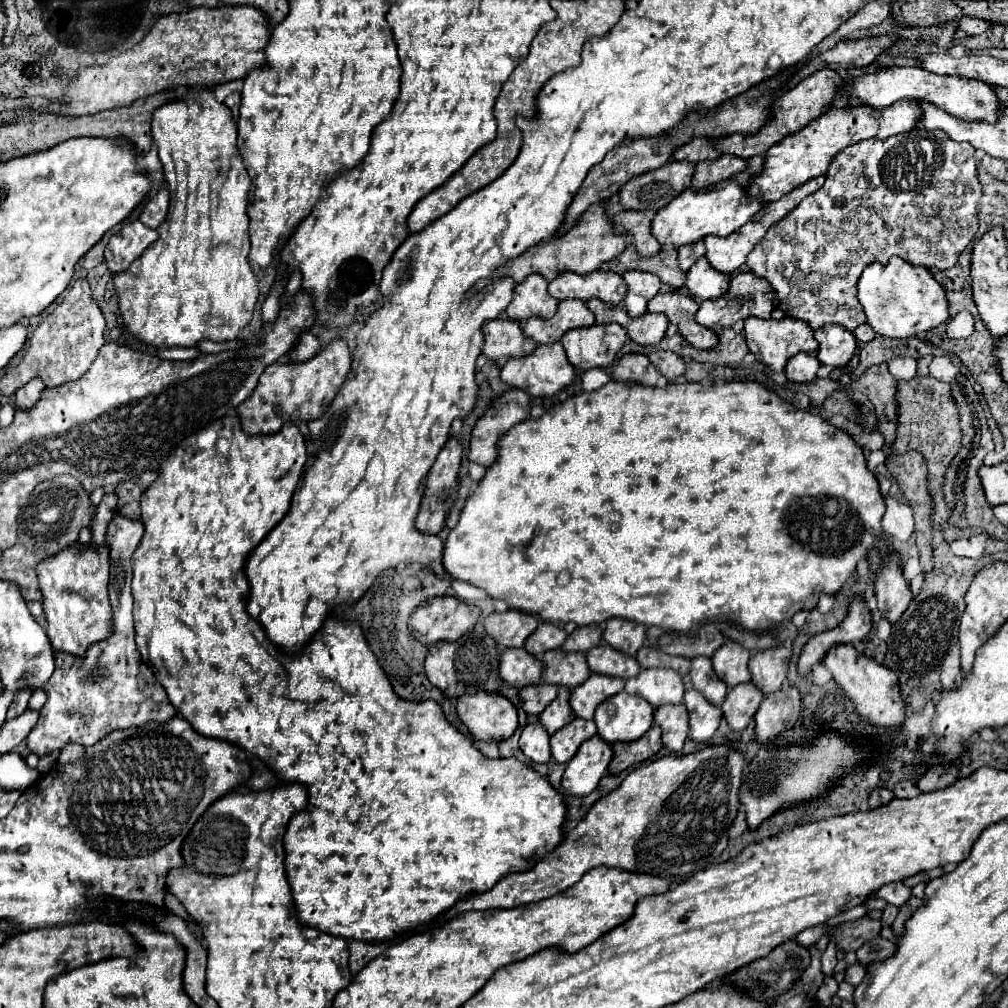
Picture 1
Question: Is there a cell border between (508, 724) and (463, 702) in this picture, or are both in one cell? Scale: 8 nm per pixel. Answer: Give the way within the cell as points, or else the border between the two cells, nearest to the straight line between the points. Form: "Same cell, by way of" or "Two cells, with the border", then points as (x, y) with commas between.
Same cell, by way of (496, 730)

